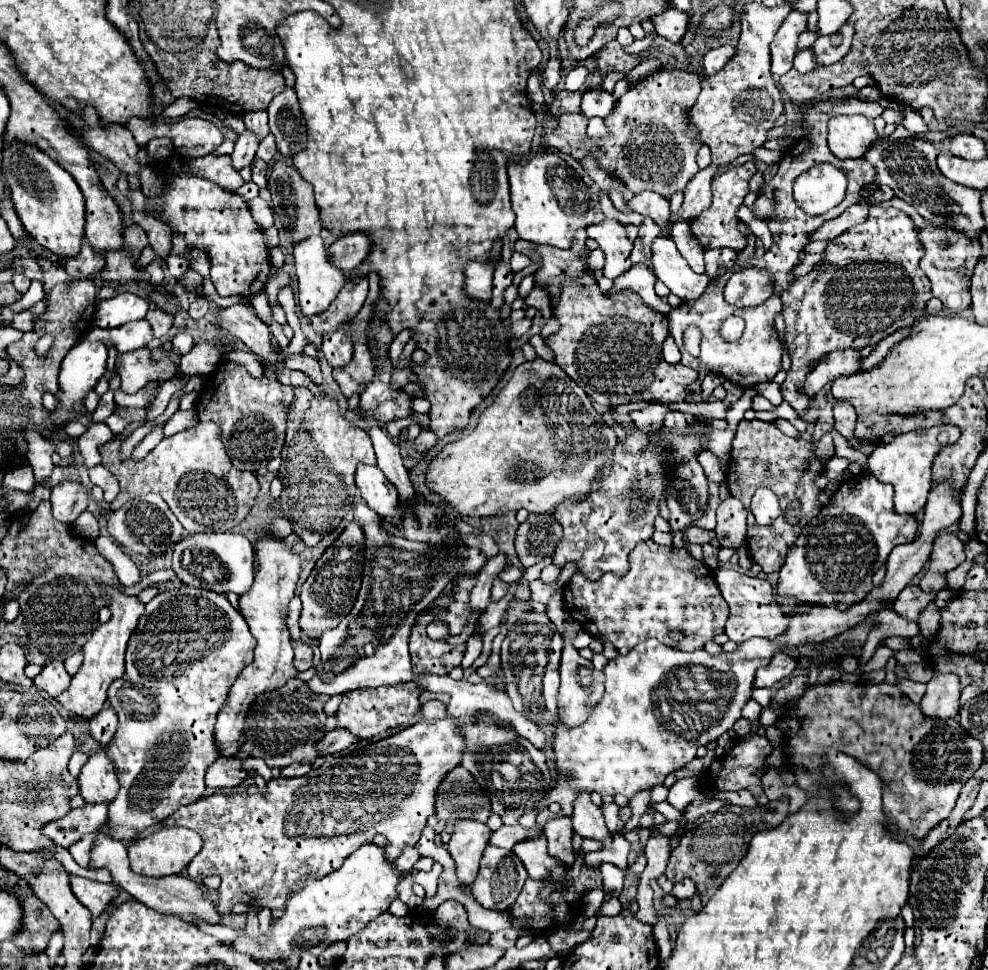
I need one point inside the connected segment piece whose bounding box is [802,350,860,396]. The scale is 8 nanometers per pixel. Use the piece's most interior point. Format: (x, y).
(840, 362)

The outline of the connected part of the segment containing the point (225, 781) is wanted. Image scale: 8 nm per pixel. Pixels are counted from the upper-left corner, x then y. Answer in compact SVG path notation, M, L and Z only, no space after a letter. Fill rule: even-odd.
M220 756L208 770L206 770L206 786L208 788L232 788L238 786L248 772L242 770L242 762L238 758Z

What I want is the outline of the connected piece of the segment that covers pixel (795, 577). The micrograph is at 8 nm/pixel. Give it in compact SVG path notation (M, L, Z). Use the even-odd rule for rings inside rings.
M852 476L844 480L830 502L822 508L814 522L820 526L806 526L796 542L788 548L786 562L780 570L780 580L776 592L782 596L792 598L794 602L812 602L824 606L836 606L840 610L860 602L872 590L872 576L874 572L886 562L888 554L894 546L912 542L918 532L918 524L914 516L900 516L894 512L892 504L894 488L876 480L874 476Z

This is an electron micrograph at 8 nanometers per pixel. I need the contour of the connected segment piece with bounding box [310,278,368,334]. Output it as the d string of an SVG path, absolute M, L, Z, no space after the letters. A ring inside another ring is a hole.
M348 278L342 290L338 292L338 298L328 306L328 310L324 310L322 314L314 314L310 318L312 326L316 328L318 334L334 330L338 324L358 314L366 296L368 296L368 278L360 278L356 282Z

